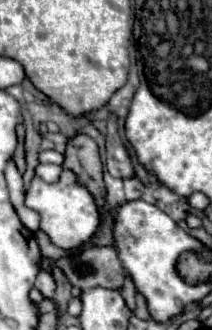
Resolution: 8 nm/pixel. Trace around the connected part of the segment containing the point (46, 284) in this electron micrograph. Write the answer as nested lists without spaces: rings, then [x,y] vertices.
[[[40,269],[38,277],[36,277],[36,289],[44,295],[44,297],[54,297],[54,289],[56,289],[56,283],[52,279],[52,275],[44,269]]]

